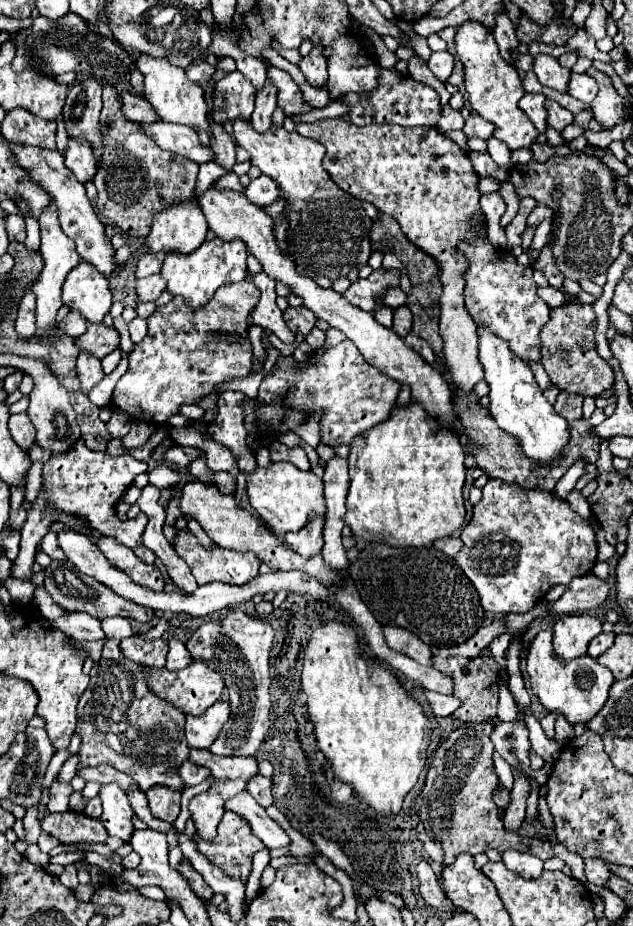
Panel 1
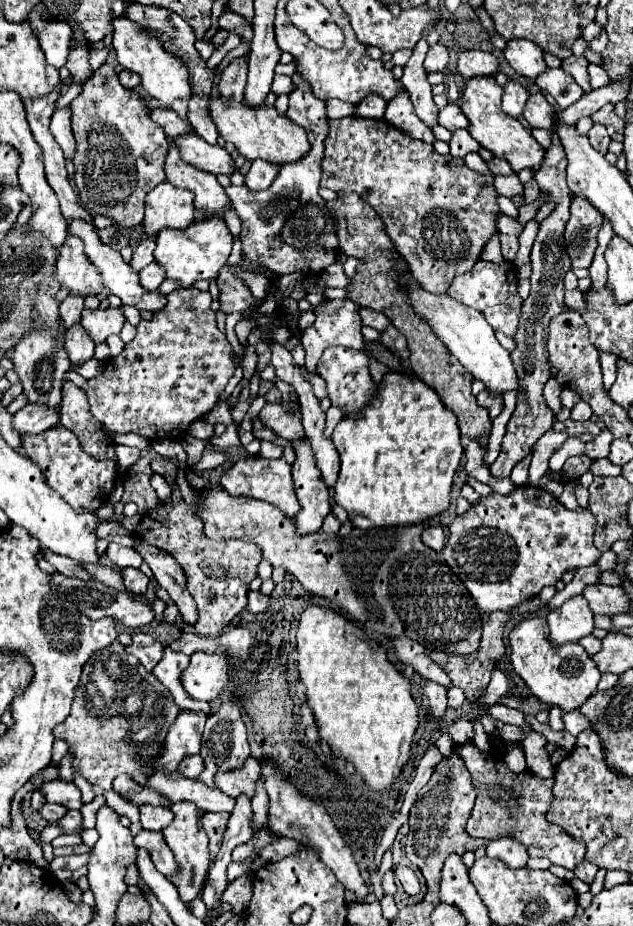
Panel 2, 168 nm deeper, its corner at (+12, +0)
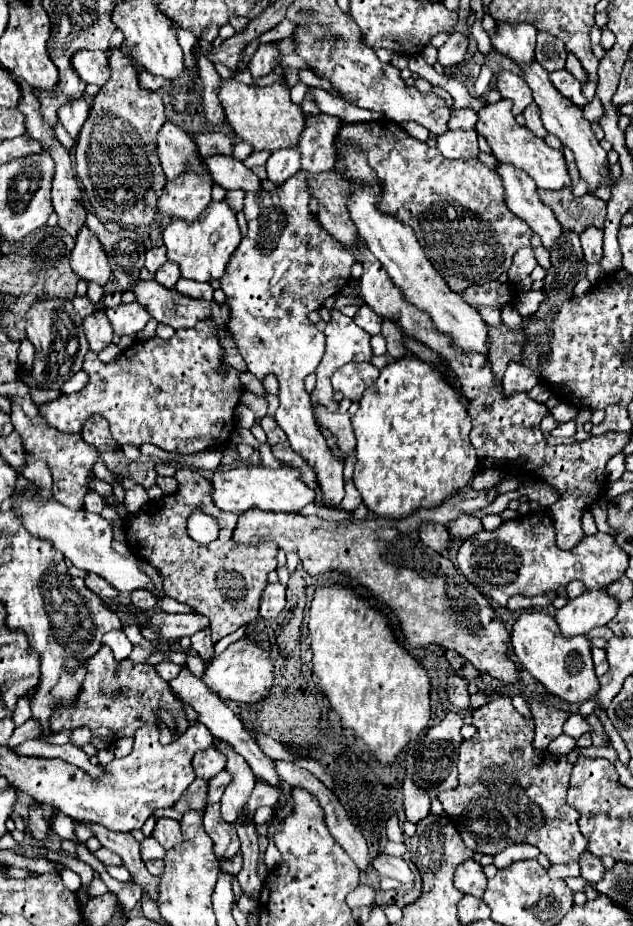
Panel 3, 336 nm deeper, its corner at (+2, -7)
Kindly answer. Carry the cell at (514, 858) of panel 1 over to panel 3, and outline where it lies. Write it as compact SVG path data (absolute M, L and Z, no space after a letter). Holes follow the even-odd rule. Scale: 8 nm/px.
M510 844L510 848L504 848L502 852L498 852L494 856L494 864L496 864L496 868L506 868L518 860L538 858L538 854L540 854L538 848L534 848L530 844Z

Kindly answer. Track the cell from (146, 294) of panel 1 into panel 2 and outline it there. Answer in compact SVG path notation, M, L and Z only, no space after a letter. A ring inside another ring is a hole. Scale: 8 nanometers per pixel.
M156 263L144 267L138 275L140 275L140 283L144 285L144 289L158 289L160 283L164 281L164 269L160 269L160 265Z

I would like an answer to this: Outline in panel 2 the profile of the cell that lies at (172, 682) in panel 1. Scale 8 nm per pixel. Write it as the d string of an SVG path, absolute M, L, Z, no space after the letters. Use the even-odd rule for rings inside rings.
M194 653L188 669L182 673L182 685L192 699L212 701L230 683L232 665L224 655Z

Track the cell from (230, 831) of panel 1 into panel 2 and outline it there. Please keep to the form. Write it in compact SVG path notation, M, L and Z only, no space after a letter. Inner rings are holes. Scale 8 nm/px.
M204 813L202 819L200 819L204 831L210 837L210 857L212 859L220 851L222 837L224 837L224 831L226 831L226 825L228 825L228 817L230 817L230 813Z

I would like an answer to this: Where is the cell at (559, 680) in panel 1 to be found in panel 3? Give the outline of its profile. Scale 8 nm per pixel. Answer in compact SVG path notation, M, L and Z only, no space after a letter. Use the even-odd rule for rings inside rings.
M524 612L514 622L512 646L522 668L526 668L550 694L570 704L582 704L590 698L596 698L600 684L594 674L588 638L576 636L574 640L566 640L560 634L560 628L552 616L542 612L532 612L532 614Z

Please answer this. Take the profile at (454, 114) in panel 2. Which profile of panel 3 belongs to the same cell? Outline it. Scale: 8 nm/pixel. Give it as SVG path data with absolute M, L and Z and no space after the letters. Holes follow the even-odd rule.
M462 108L462 110L452 110L450 120L448 120L448 130L472 130L476 126L476 112L472 108Z

